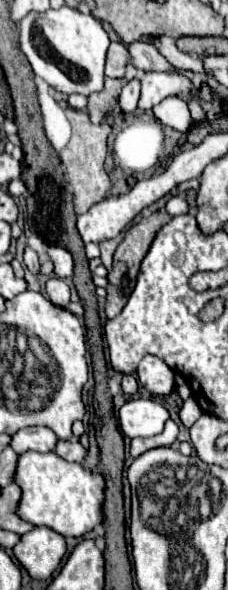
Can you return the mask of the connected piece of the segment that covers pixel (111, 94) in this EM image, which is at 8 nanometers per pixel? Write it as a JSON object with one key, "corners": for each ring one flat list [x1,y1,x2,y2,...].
{"corners":[[106,79,104,91,100,93,92,93,88,97,88,115,92,123,102,123,104,117,114,109,114,105,118,103,118,95,122,91,122,87,126,85,126,79]]}

